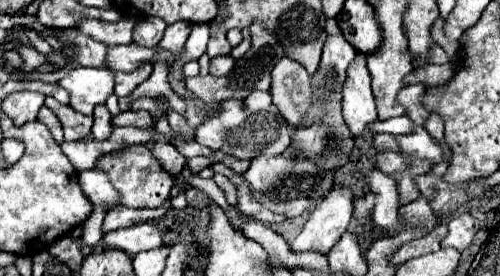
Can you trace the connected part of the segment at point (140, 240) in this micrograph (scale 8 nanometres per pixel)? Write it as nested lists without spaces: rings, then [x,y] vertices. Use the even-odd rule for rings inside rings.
[[[143,222],[143,224],[133,224],[129,228],[119,228],[113,232],[107,232],[103,236],[103,242],[111,248],[119,248],[127,252],[129,256],[137,252],[147,252],[153,248],[163,248],[163,232],[157,230],[157,226]]]

